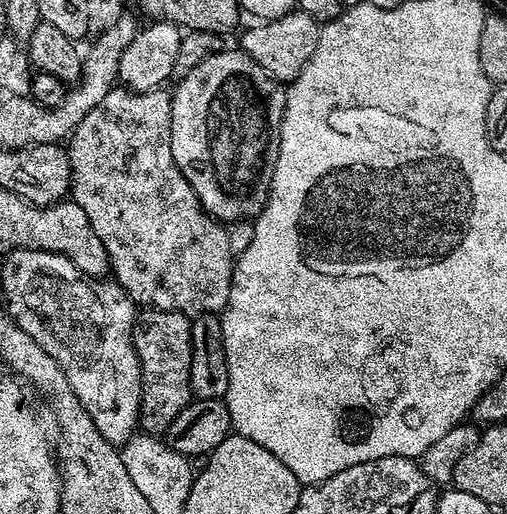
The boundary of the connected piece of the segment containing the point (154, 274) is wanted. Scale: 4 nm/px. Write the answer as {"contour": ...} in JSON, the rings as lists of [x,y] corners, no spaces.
{"contour":[[[129,89],[109,91],[68,140],[69,194],[84,209],[94,235],[100,237],[110,258],[113,278],[135,304],[143,303],[141,306],[146,309],[180,311],[193,317],[225,308],[236,259],[233,254],[230,256],[230,235],[226,232],[229,230],[213,215],[206,214],[172,157],[171,98],[166,89],[141,93]]]}

